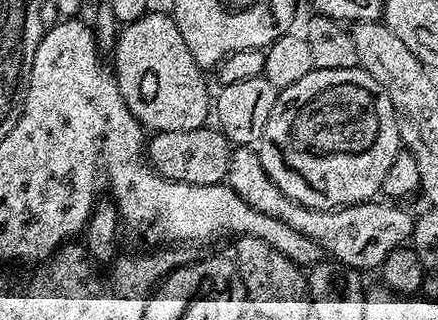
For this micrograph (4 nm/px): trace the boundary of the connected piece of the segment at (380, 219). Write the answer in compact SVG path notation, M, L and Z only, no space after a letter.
M253 148L233 150L227 184L243 200L247 200L247 204L264 214L283 220L285 224L291 224L291 228L315 240L332 261L351 266L358 272L376 271L384 264L391 251L404 247L413 236L414 215L409 215L401 204L370 200L359 202L356 206L338 206L335 210L312 210L300 206L273 183L271 176L267 176L261 163L261 155Z

